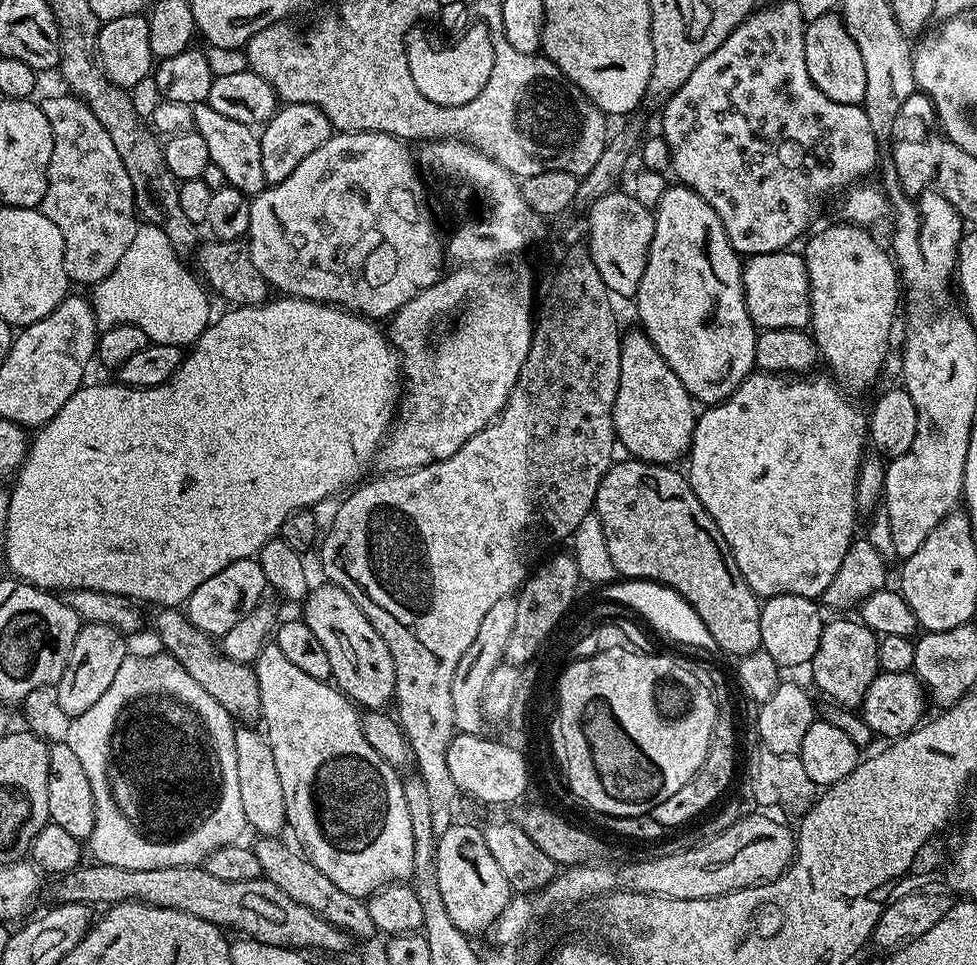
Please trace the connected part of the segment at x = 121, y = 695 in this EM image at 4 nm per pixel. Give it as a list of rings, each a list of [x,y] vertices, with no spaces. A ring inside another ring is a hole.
[[[163,650],[157,653],[157,656],[128,655],[122,666],[118,666],[118,674],[114,674],[114,682],[110,682],[106,694],[102,694],[102,698],[98,698],[98,702],[94,702],[94,706],[90,706],[86,714],[73,716],[69,722],[66,743],[78,757],[94,796],[94,830],[86,841],[87,847],[92,847],[91,859],[106,866],[122,866],[122,870],[196,866],[214,850],[237,843],[243,837],[240,835],[246,832],[242,793],[238,791],[238,750],[234,750],[237,727],[234,725],[234,718],[222,706],[222,702],[214,702],[214,698],[206,694],[206,690],[202,690],[202,686],[198,686],[198,682],[194,682],[190,674],[186,674],[186,666],[182,666]],[[155,692],[160,696],[173,696],[180,703],[177,705],[208,720],[206,727],[212,728],[212,740],[216,740],[214,754],[218,754],[220,764],[224,764],[224,780],[228,780],[228,784],[224,784],[224,804],[220,804],[220,812],[216,812],[216,816],[212,816],[212,820],[208,820],[208,824],[204,824],[204,828],[200,828],[196,836],[188,836],[184,844],[172,844],[172,848],[162,846],[159,842],[148,844],[147,838],[124,817],[123,810],[116,805],[116,800],[112,797],[112,784],[108,781],[108,755],[112,752],[112,735],[116,728],[118,732],[118,721],[122,713],[129,707],[127,704],[131,700],[136,700],[139,696],[152,696]]]

